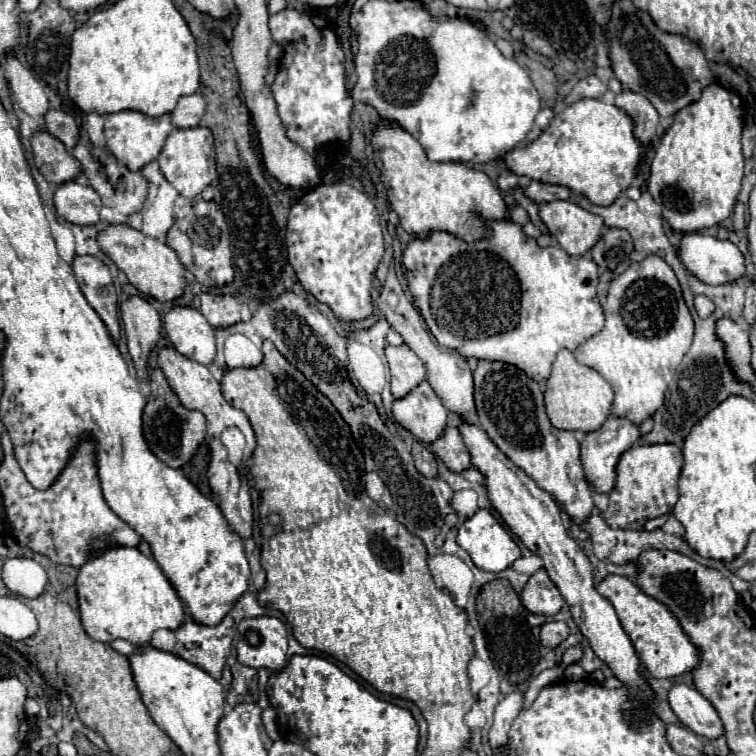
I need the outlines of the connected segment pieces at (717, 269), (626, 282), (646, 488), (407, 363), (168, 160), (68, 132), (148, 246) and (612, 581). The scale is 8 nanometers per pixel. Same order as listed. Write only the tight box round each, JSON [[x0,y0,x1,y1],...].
[[678,234,746,284],[574,256,694,426],[602,444,682,528],[384,344,426,398],[158,128,218,198],[44,110,78,152],[96,224,186,302],[596,574,698,678]]

